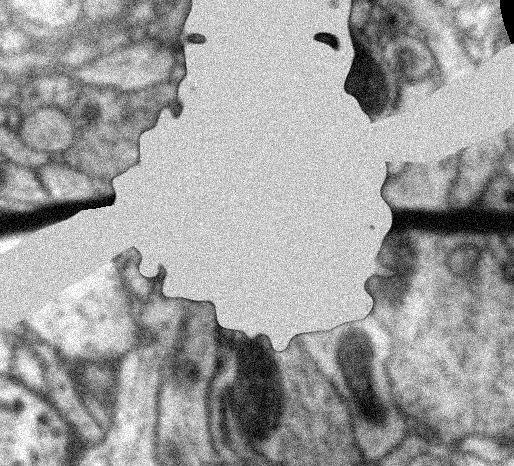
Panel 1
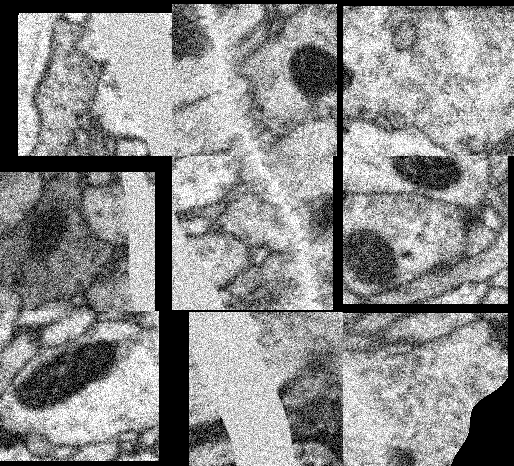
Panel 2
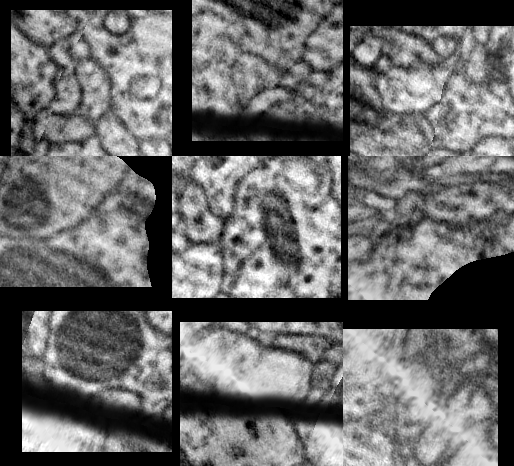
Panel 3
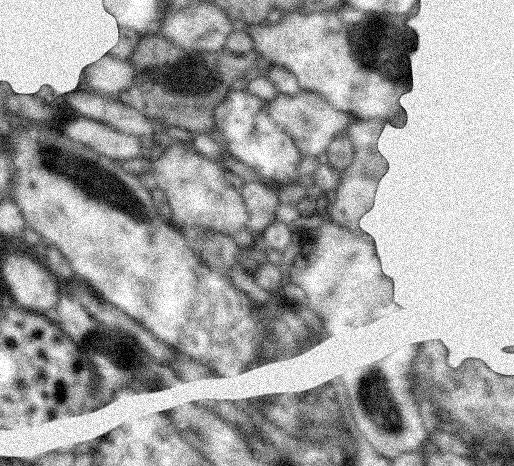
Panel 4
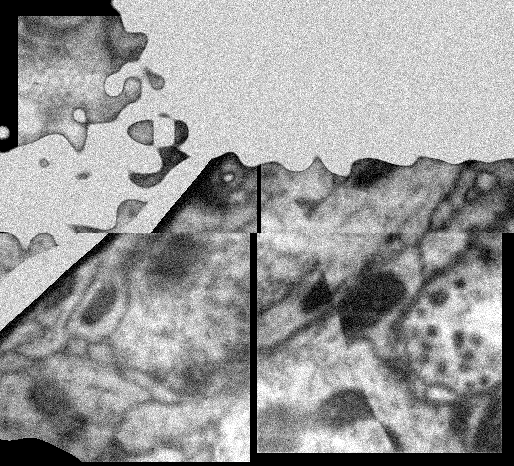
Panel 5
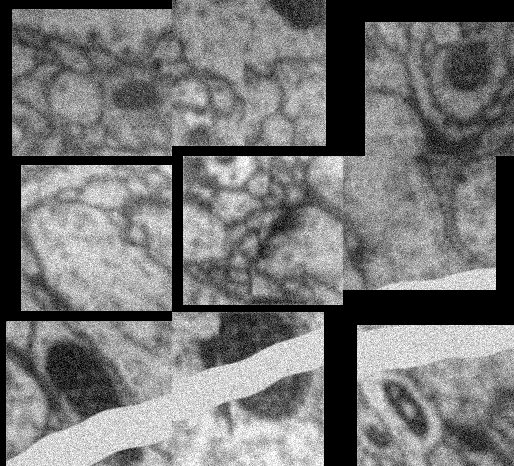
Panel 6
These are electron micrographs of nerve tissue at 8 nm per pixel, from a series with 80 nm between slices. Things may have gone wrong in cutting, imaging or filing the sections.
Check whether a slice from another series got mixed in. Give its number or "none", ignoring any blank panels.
3

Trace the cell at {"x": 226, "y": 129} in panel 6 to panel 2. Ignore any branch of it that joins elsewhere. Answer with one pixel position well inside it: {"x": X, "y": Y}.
{"x": 196, "y": 128}

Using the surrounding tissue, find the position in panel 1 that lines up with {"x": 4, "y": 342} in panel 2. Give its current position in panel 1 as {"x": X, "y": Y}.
{"x": 5, "y": 168}

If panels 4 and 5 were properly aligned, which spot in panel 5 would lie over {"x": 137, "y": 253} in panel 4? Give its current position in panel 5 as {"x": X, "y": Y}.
{"x": 367, "y": 216}

